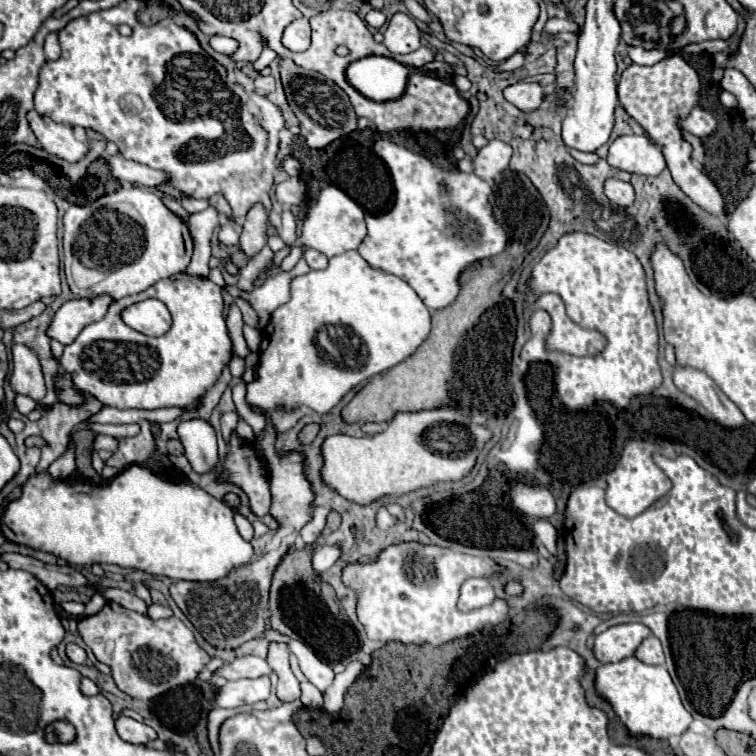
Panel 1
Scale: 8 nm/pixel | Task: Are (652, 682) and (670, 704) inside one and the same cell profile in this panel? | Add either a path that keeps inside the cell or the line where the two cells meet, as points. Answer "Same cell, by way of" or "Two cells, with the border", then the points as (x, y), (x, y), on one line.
Same cell, by way of (656, 697)

